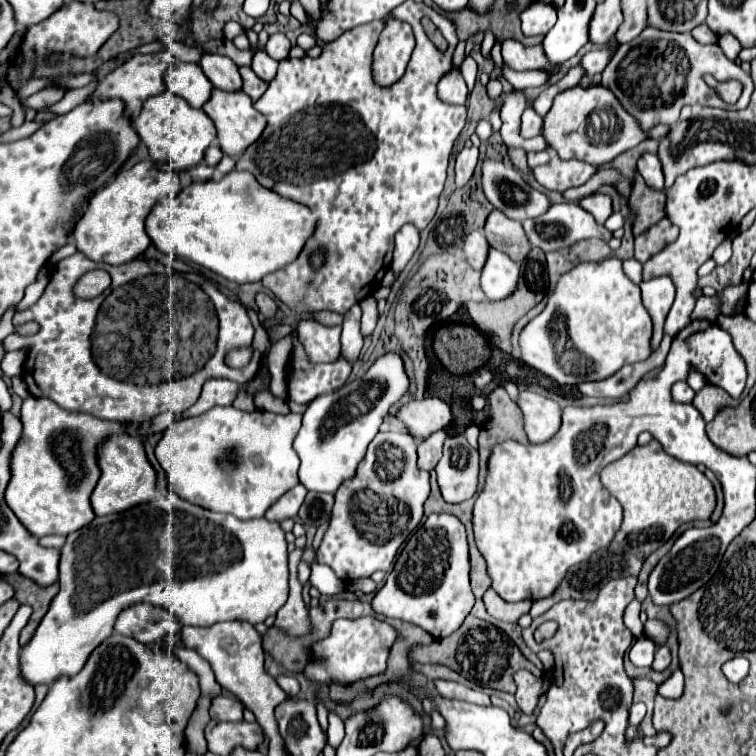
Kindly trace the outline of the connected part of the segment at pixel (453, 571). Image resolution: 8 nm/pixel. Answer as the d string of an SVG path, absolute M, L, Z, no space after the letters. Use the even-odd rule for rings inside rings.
M432 513L402 545L394 569L372 599L372 609L384 617L414 623L434 639L448 637L462 625L474 605L468 571L470 559L464 525L454 515ZM426 613L434 613L434 621L426 621Z

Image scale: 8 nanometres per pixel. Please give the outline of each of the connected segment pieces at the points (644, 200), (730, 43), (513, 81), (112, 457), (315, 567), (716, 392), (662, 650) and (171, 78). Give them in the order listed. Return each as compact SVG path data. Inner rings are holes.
M636 171L634 179L632 179L632 189L630 189L628 205L630 205L630 209L636 215L636 219L632 223L632 233L640 235L640 233L644 233L648 227L652 227L654 223L658 223L664 217L666 193L650 189L642 181L640 173Z
M724 33L724 35L718 35L718 45L722 47L722 51L726 53L726 57L728 59L736 59L738 57L738 51L742 49L740 47L740 43L738 43L738 39L732 35L732 33Z
M502 63L502 77L514 87L514 89L530 89L530 87L542 87L548 83L548 75L540 71L514 71L506 63Z
M114 435L108 437L98 451L98 465L102 469L102 475L98 479L96 489L92 491L92 509L96 515L110 515L110 513L122 513L134 505L146 503L154 499L156 489L156 471L146 459L142 441L138 437L130 435Z
M312 563L310 565L310 585L316 587L322 595L338 595L340 591L344 591L344 581L340 581L334 571L328 565L320 565L320 563Z
M706 383L693 399L693 405L698 409L704 421L706 423L714 419L714 415L718 413L720 407L726 407L726 405L732 405L732 397L724 391L724 389L718 389L718 385L710 385Z
M660 645L658 651L656 651L656 655L654 655L652 669L654 671L664 671L668 665L670 665L670 649L666 645Z
M176 61L174 67L170 67L164 73L164 81L172 93L186 99L188 105L196 109L200 109L206 103L212 91L210 81L206 79L206 75L202 75L202 69L196 63Z

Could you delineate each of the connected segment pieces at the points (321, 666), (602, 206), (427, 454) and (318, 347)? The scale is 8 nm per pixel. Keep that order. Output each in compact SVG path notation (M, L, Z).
M376 617L360 619L336 619L328 637L310 645L310 657L304 667L304 675L312 683L340 683L350 685L354 681L368 679L372 675L384 673L388 667L390 649L398 639L398 631Z
M588 195L580 199L580 207L592 213L598 223L604 223L612 213L612 199L608 195Z
M444 431L432 433L422 443L418 443L418 467L424 471L432 471L442 457L442 443L446 439Z
M300 321L298 335L312 363L330 363L340 355L340 327L324 327L314 321Z

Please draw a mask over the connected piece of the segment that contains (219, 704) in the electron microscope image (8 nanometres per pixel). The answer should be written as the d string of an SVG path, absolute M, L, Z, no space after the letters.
M218 695L212 701L210 717L220 719L220 721L242 721L242 711L244 711L244 705L238 699Z

